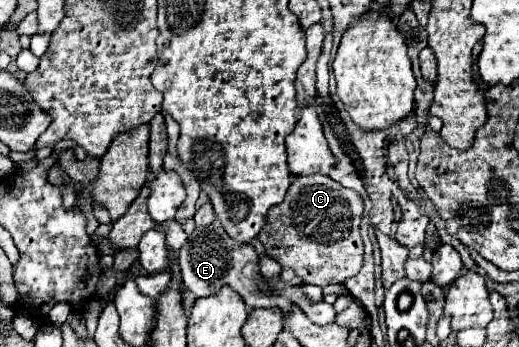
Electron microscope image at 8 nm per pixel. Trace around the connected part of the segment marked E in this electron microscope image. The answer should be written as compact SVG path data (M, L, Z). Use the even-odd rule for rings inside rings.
M217 219L211 225L197 227L187 237L185 245L179 251L179 265L181 265L183 283L189 291L195 293L195 297L209 297L209 295L217 293L223 285L229 285L233 291L237 291L241 295L245 305L251 309L255 309L255 307L279 307L283 311L289 311L291 305L299 305L315 325L323 327L323 325L335 323L337 313L335 313L333 305L329 305L325 301L313 305L305 295L301 295L297 291L297 287L293 287L289 283L277 281L275 285L271 285L269 293L261 293L257 289L257 277L259 277L259 261L257 259L259 257L257 257L257 251L253 249L253 245L239 243L233 237L229 237Z

